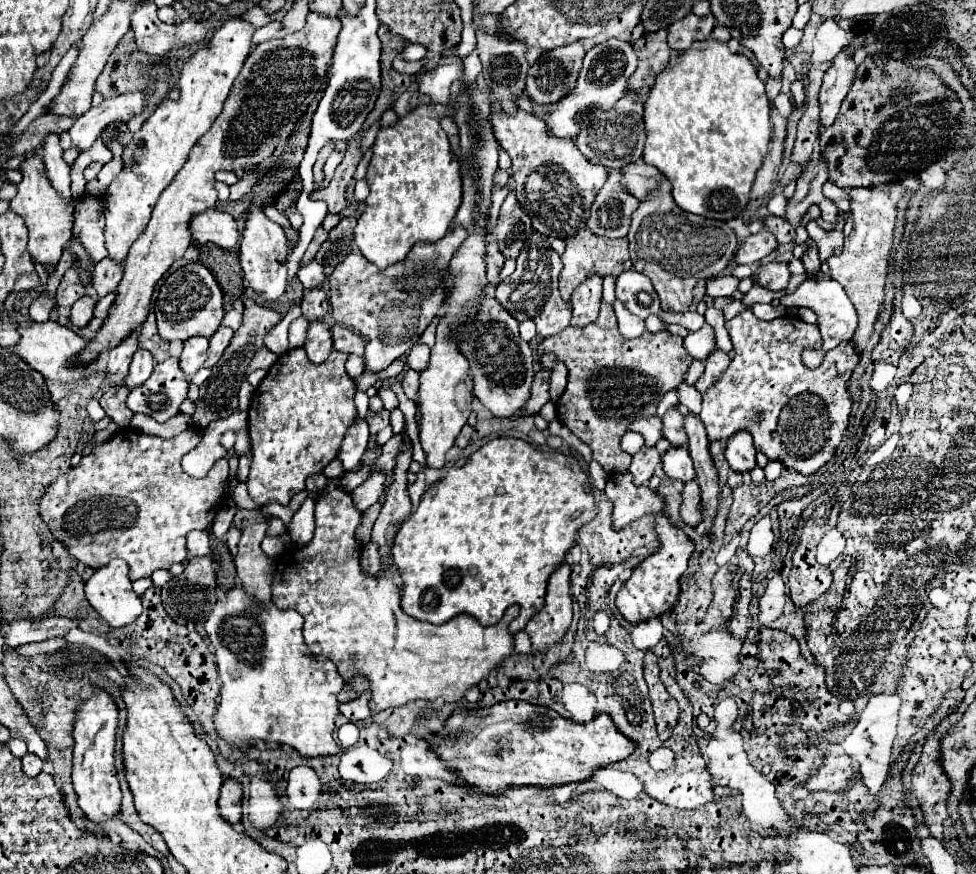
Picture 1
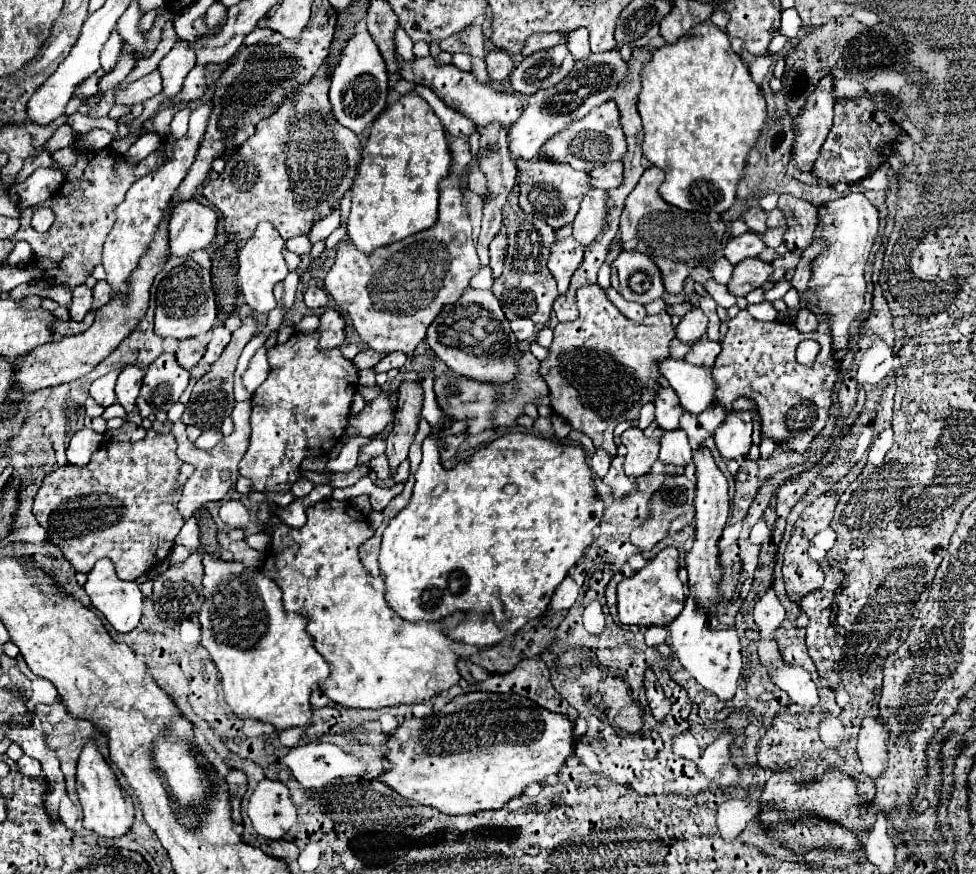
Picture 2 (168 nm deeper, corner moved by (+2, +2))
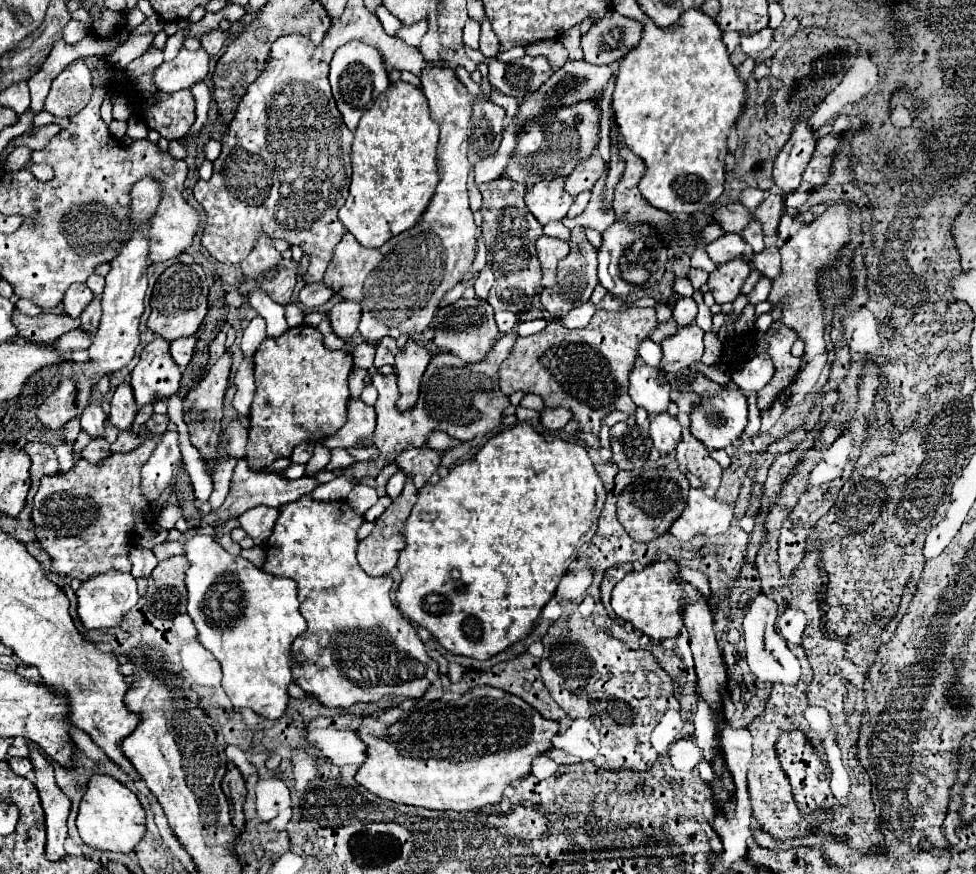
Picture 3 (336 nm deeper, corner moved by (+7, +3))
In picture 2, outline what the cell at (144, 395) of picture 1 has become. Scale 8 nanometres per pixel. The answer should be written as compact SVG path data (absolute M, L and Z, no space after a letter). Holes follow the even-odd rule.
M162 353L146 369L142 391L138 395L140 417L168 411L184 393L190 373L178 365L174 353Z

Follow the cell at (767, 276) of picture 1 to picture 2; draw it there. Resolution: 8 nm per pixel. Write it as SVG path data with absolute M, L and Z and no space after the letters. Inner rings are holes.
M758 257L754 259L744 259L734 267L732 279L728 281L728 291L736 297L746 297L752 289L762 287L768 277L772 275L772 265L760 261Z

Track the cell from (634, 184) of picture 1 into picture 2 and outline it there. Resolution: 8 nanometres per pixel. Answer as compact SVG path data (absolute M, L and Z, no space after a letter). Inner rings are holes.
M604 163L600 167L594 167L590 173L590 187L596 189L610 189L618 187L622 183L622 163Z

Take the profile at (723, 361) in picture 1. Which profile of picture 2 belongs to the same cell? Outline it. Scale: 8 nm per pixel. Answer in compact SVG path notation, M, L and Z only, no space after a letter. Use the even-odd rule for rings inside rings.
M700 337L696 343L690 345L690 351L688 355L684 355L684 361L694 363L694 365L712 367L718 355L720 355L720 343L710 341L708 337Z

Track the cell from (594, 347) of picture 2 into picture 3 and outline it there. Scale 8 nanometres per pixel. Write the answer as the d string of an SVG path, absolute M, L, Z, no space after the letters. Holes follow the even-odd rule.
M629 308L623 312L597 310L581 330L569 330L551 320L539 334L519 338L513 354L499 370L499 386L511 396L517 390L539 394L545 408L567 408L583 432L599 436L601 420L621 410L635 414L637 406L627 394L629 374L639 360L639 344L659 326L655 308Z

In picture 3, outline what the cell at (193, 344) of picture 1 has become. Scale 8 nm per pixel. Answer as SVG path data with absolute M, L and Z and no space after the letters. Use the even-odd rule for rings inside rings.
M195 336L189 338L179 338L175 342L171 342L171 356L177 362L177 366L181 370L187 368L191 356L193 356L193 348L195 348Z

